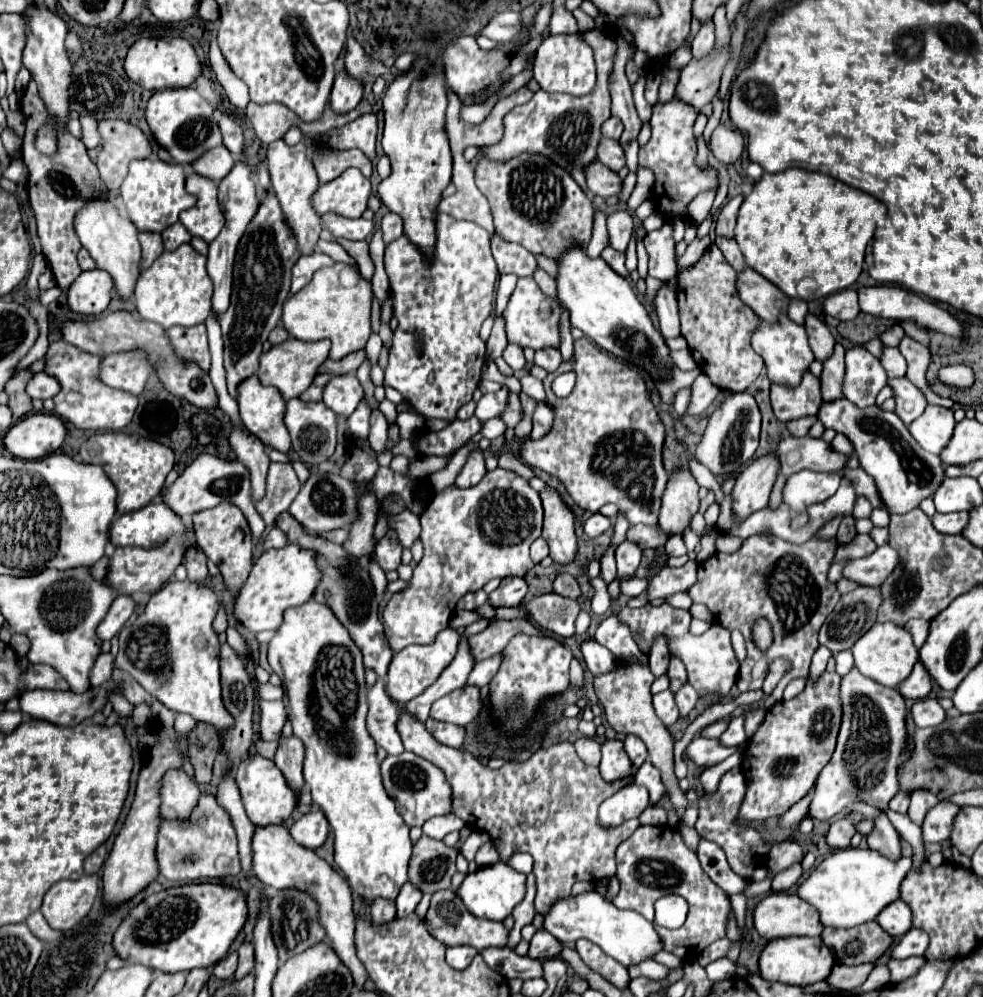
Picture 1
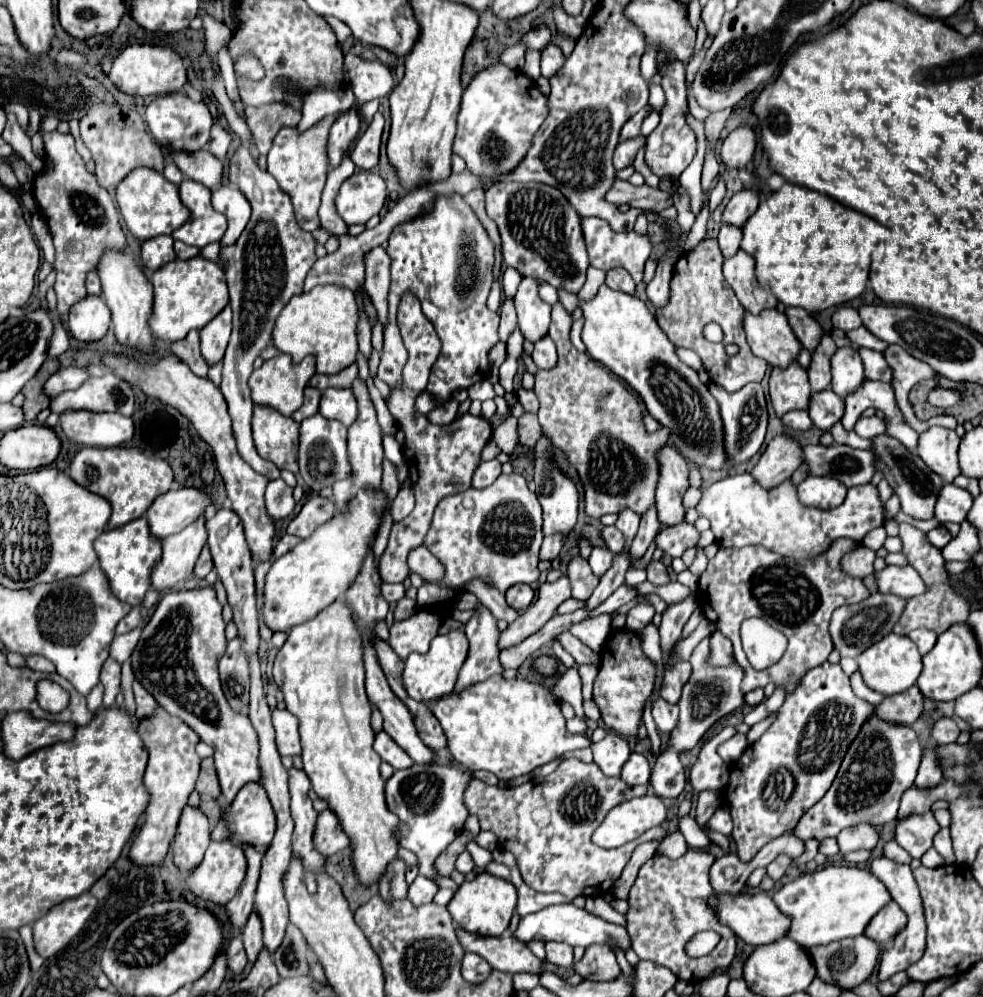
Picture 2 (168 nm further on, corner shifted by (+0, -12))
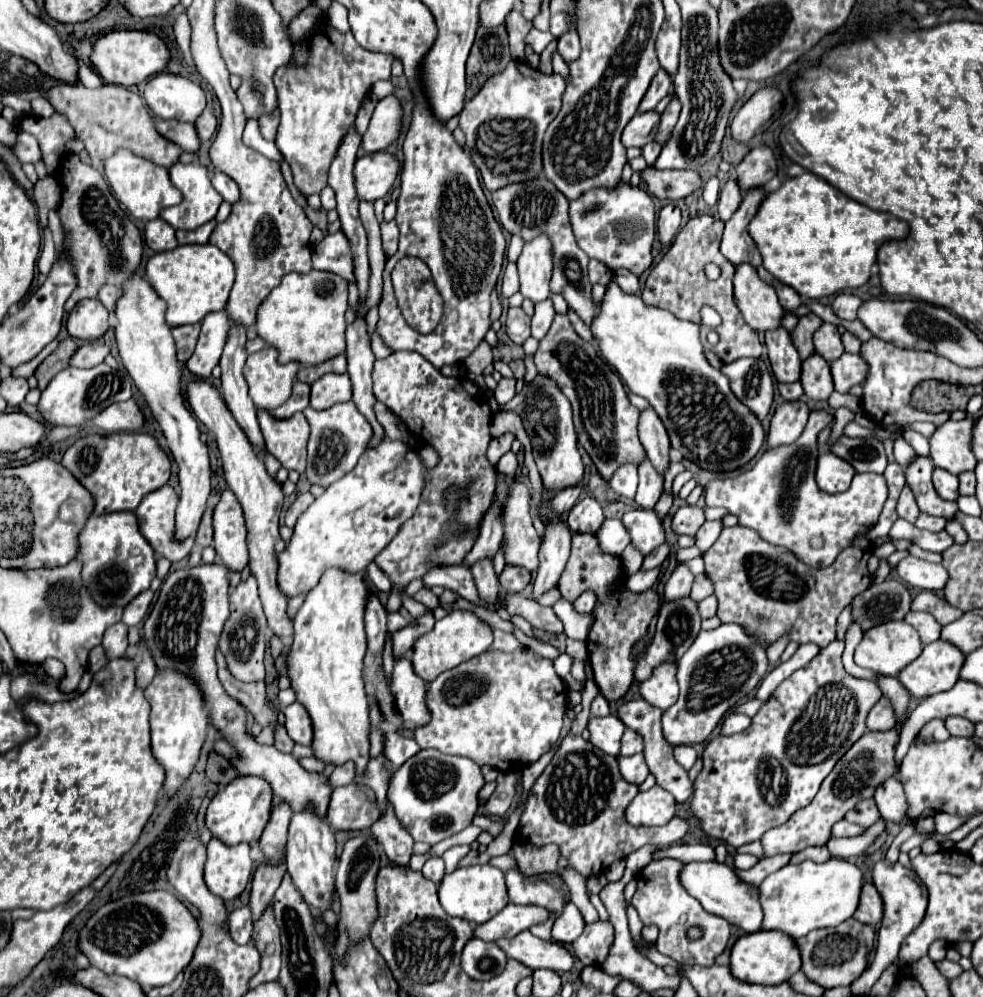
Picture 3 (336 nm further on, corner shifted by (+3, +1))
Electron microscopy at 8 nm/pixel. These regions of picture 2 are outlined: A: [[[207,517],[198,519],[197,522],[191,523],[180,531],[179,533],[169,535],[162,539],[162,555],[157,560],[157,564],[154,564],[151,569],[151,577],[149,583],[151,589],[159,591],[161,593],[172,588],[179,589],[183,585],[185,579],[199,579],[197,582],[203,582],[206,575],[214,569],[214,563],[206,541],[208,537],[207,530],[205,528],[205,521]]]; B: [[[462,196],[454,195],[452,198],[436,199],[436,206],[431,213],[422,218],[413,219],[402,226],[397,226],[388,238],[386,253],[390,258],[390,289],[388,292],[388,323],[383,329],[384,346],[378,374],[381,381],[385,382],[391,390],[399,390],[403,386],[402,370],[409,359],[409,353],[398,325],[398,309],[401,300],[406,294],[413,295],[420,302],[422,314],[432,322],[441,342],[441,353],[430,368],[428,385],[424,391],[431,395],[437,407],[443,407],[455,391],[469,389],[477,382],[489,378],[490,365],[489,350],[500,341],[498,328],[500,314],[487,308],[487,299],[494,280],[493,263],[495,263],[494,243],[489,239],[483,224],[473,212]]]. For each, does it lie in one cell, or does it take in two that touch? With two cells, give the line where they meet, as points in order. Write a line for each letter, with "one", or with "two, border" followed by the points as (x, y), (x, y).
A: two, border (205, 546), (197, 555), (191, 574), (193, 578)
B: one

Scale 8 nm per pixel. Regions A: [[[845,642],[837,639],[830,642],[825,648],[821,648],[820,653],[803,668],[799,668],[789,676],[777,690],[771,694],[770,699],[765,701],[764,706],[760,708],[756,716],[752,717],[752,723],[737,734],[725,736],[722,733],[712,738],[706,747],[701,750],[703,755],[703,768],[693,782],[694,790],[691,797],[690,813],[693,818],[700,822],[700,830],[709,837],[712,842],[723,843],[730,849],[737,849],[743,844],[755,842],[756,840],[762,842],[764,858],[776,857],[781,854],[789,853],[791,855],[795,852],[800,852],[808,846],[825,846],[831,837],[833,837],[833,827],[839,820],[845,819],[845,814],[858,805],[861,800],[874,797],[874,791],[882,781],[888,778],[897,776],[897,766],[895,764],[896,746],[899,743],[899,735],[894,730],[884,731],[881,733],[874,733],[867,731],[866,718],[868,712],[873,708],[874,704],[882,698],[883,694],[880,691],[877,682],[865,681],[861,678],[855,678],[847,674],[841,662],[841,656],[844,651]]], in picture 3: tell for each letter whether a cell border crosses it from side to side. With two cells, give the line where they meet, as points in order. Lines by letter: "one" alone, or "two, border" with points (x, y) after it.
A: two, border (867, 731), (837, 760), (808, 803), (784, 823), (770, 828), (760, 840)

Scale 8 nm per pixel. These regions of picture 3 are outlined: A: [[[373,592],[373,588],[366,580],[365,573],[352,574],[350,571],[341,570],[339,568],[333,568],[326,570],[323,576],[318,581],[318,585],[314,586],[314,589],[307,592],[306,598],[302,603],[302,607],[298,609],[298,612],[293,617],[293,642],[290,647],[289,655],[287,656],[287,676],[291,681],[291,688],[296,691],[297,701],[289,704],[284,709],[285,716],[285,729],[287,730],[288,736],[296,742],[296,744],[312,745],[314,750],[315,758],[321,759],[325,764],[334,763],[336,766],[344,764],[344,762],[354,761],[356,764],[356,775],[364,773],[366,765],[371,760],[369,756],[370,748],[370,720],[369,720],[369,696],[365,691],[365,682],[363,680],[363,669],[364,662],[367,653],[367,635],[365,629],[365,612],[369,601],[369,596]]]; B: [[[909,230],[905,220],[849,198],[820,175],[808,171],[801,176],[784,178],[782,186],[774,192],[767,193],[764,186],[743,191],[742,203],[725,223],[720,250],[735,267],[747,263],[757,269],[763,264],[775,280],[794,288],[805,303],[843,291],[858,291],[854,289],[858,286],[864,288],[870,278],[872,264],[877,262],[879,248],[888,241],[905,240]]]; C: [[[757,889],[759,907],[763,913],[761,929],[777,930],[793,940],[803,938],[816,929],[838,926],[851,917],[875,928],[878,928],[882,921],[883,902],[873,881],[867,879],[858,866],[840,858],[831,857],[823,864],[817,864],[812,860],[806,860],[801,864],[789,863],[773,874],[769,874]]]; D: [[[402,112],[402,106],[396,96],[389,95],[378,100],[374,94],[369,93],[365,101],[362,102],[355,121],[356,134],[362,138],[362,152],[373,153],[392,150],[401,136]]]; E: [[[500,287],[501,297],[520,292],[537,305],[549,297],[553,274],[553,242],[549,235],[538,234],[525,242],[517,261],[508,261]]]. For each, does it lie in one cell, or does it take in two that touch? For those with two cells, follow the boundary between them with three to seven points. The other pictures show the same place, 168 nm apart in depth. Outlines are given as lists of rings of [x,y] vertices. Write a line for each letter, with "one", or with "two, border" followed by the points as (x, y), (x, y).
A: two, border (297, 701), (303, 706), (311, 720), (311, 744)
B: two, border (767, 193), (747, 226), (747, 231), (759, 249), (763, 263)
C: two, border (866, 878), (860, 888), (859, 900), (852, 916)
D: two, border (379, 100), (375, 104), (367, 129), (361, 137)
E: two, border (517, 261), (516, 270), (519, 280), (519, 291)

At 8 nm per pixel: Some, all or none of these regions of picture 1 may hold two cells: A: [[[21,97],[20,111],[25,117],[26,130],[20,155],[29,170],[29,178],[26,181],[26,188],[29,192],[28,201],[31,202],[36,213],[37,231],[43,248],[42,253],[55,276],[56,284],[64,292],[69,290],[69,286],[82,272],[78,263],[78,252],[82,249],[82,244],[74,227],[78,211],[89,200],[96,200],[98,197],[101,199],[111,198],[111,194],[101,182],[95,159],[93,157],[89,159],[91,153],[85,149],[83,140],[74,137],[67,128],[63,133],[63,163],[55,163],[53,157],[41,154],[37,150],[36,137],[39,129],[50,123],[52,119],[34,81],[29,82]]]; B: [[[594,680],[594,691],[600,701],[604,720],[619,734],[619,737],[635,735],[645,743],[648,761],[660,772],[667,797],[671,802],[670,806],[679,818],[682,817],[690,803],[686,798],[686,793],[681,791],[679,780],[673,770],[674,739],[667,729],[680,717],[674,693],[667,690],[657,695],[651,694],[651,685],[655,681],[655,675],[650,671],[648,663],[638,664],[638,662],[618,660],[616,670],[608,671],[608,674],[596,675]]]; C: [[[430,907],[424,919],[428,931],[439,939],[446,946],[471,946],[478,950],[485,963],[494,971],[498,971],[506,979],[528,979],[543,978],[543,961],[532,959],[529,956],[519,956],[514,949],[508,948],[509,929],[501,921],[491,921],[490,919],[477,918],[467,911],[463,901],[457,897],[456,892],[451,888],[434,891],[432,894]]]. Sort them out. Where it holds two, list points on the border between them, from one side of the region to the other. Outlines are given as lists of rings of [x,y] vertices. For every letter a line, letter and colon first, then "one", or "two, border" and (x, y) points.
A: one
B: two, border (652, 695), (651, 703), (653, 710), (667, 727)
C: two, border (507, 947), (487, 947), (479, 952)

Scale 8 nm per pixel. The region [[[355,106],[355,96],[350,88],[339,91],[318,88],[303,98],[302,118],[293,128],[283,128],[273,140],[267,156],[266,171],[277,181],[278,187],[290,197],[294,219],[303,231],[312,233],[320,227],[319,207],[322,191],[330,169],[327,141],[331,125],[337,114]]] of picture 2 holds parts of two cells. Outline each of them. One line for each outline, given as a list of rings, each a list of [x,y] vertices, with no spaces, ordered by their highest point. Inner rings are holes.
[[[318,88],[303,98],[302,118],[296,129],[301,133],[313,127],[326,116],[335,116],[355,106],[355,96],[350,88],[339,91]]]
[[[326,116],[313,127],[301,133],[293,128],[283,128],[273,140],[267,156],[266,171],[277,181],[278,187],[290,197],[294,210],[294,219],[303,231],[312,233],[320,227],[319,207],[322,201],[322,191],[326,184],[328,169],[330,169],[327,141],[331,125],[337,118]]]

